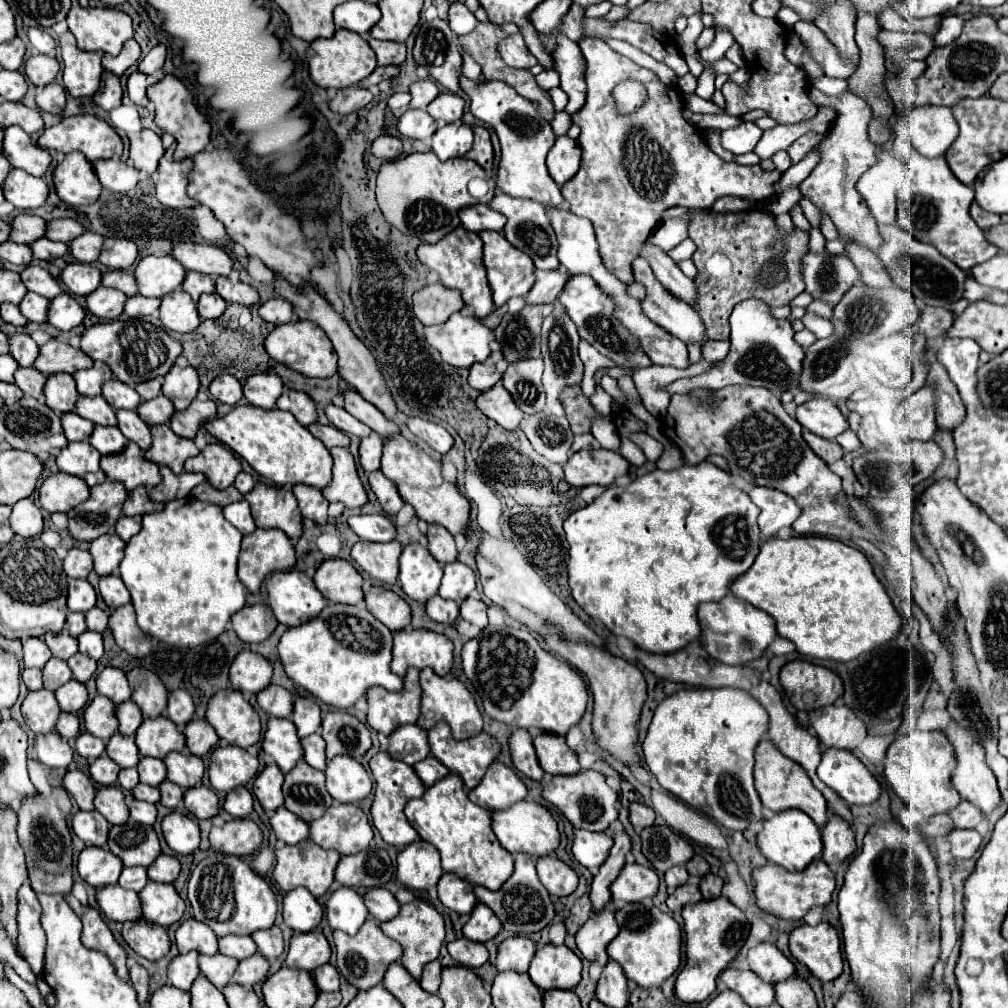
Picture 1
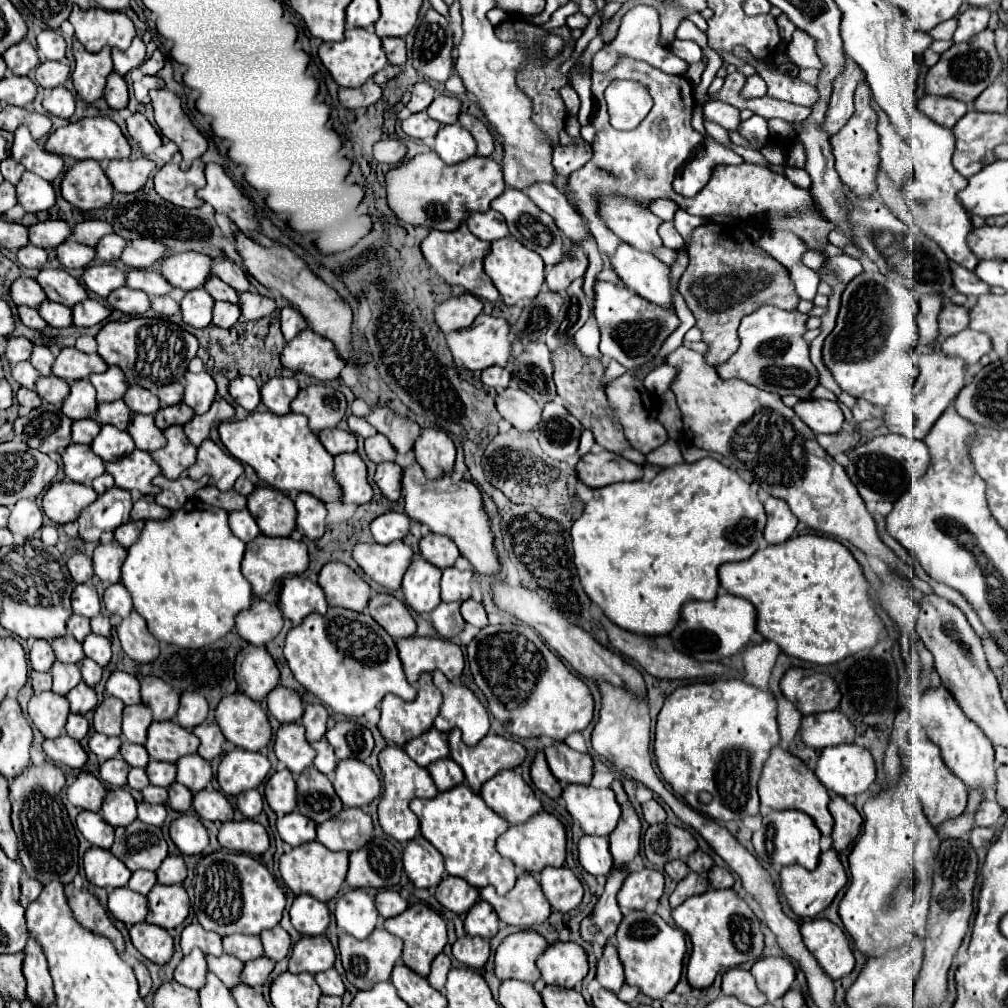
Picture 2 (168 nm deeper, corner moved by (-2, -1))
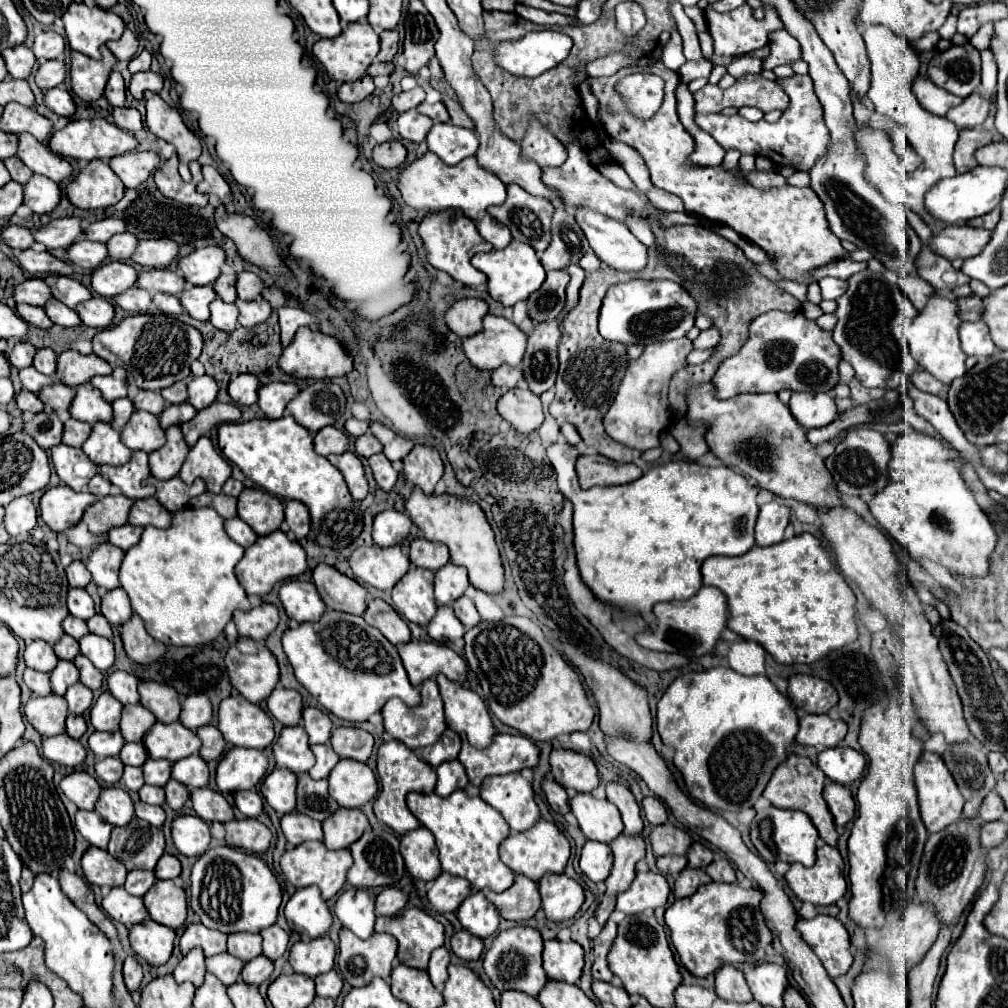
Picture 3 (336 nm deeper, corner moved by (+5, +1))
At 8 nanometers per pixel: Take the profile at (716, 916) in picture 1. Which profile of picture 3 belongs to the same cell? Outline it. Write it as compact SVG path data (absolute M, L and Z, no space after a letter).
M710 882L700 886L692 896L676 900L670 908L666 908L664 922L670 930L672 944L680 956L682 966L696 978L704 978L712 972L716 972L724 964L736 964L736 962L750 962L758 964L764 960L764 950L768 944L772 944L772 934L764 922L764 916L760 914L760 898L762 892L754 888L740 888L738 884L720 884L720 882Z

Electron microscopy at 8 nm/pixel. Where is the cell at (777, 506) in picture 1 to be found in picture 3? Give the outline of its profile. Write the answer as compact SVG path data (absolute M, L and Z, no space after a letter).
M774 502L760 506L760 514L756 520L756 544L772 546L784 538L784 528L788 526L790 508Z

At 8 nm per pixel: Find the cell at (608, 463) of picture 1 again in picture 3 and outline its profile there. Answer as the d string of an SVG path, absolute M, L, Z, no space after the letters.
M580 456L576 462L576 472L580 478L580 486L584 490L592 486L614 486L638 480L642 470L636 464L626 462L612 462L606 456Z

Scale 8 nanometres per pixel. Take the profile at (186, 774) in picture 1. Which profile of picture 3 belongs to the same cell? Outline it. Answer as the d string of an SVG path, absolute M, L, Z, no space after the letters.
M188 756L172 764L172 778L188 790L204 788L208 784L208 764L200 756Z

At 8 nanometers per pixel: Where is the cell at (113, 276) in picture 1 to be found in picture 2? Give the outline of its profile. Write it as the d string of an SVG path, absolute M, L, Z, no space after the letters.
M129 270L127 286L147 292L149 296L163 296L173 290L173 286L157 270Z

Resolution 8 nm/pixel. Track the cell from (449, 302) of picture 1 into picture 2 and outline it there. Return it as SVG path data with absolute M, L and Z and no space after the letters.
M461 294L439 304L435 310L435 320L443 332L457 332L469 328L475 318L483 312L483 302L473 294Z

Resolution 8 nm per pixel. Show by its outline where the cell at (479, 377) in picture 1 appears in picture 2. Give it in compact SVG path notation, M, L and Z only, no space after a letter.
M493 366L483 370L481 380L485 386L493 386L493 388L507 388L511 384L511 370L501 368L501 366Z

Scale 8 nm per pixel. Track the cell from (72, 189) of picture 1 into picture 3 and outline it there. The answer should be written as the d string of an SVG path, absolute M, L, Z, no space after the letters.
M90 160L66 186L68 200L82 210L106 208L124 194L124 184L102 160Z

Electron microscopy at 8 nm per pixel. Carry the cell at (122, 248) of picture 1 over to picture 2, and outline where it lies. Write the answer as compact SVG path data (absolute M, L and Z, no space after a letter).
M149 238L131 240L127 244L127 250L123 250L121 262L131 268L151 268L165 258L165 250L167 248L157 240L149 240Z

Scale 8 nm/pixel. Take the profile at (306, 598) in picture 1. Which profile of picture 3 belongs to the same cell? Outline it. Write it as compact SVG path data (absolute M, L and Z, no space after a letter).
M290 580L282 584L280 602L288 618L296 622L316 622L324 612L324 602L312 582Z

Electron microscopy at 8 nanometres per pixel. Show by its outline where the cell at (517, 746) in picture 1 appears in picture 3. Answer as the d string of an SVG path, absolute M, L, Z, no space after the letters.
M550 774L542 780L542 792L546 794L552 810L556 810L560 814L568 814L568 794Z

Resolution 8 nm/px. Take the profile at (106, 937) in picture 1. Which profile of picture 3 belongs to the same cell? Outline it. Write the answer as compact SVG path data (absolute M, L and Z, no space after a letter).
M62 868L62 872L60 872L60 886L62 886L62 892L70 898L70 902L72 902L76 908L80 908L80 910L88 916L88 920L90 920L92 924L96 924L110 940L116 940L116 938L118 938L118 932L116 932L114 924L112 924L110 918L96 906L94 894L92 894L90 886L88 886L80 876L76 876L76 874L68 872L66 868Z

